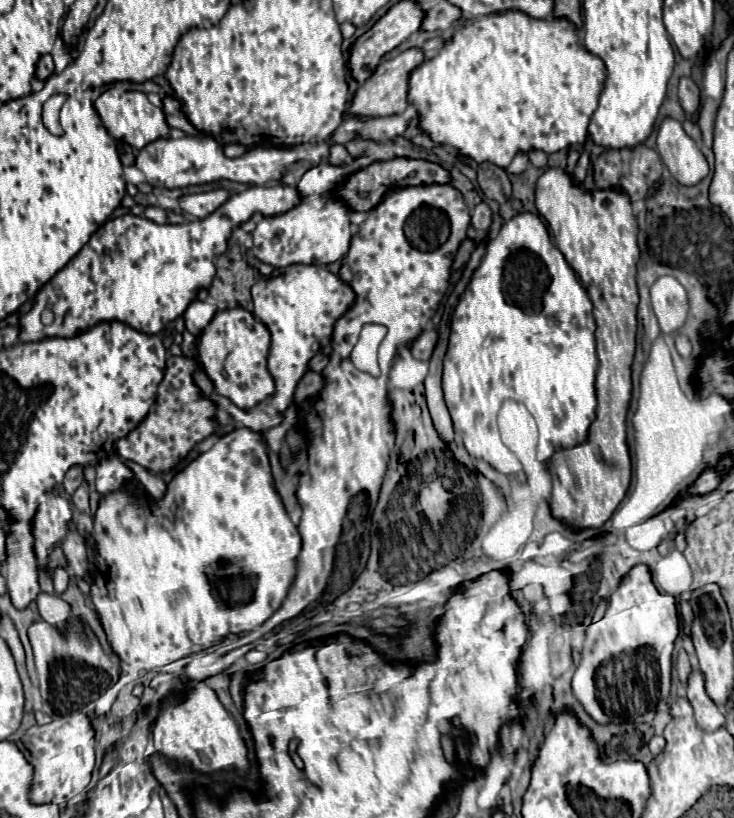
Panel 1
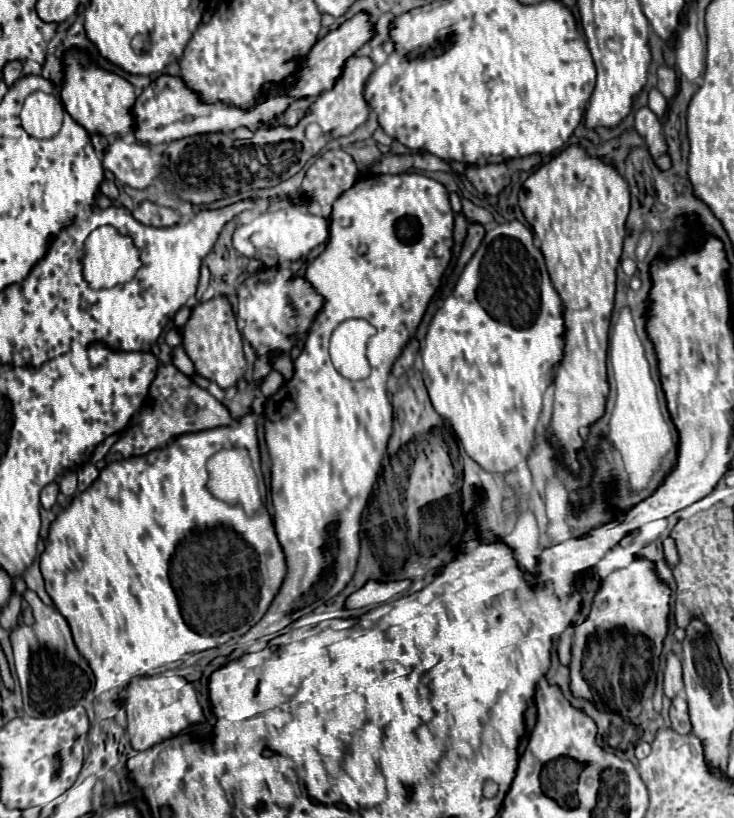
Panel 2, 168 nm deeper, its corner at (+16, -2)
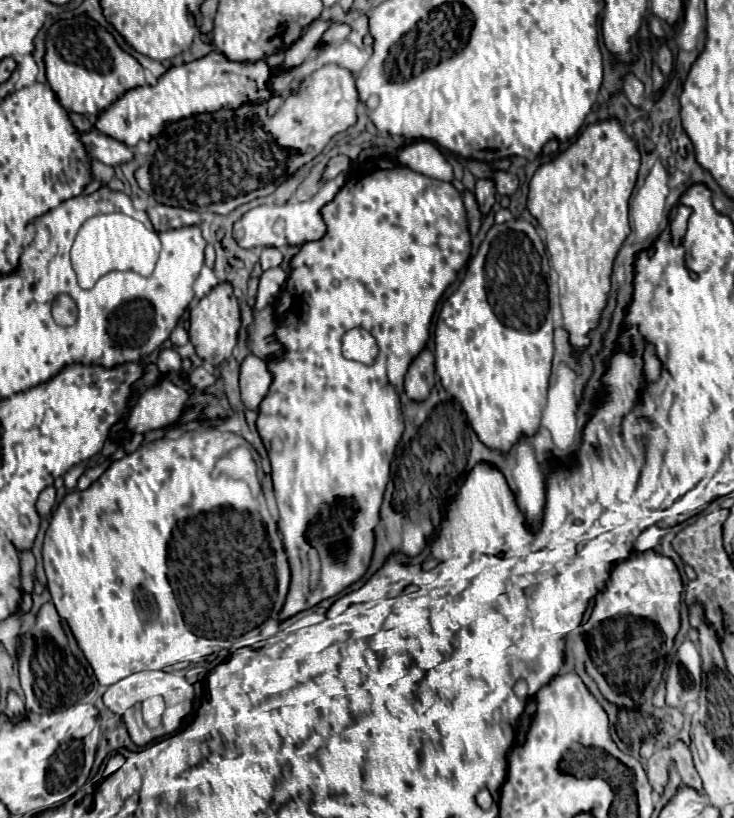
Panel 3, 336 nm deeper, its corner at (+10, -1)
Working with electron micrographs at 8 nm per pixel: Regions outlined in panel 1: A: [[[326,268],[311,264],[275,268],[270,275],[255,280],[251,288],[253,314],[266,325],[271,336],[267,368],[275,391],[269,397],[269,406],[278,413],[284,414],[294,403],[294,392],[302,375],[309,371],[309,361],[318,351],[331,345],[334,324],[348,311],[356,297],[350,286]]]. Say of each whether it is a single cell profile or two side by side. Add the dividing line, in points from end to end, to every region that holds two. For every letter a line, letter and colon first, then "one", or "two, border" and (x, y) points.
A: one

